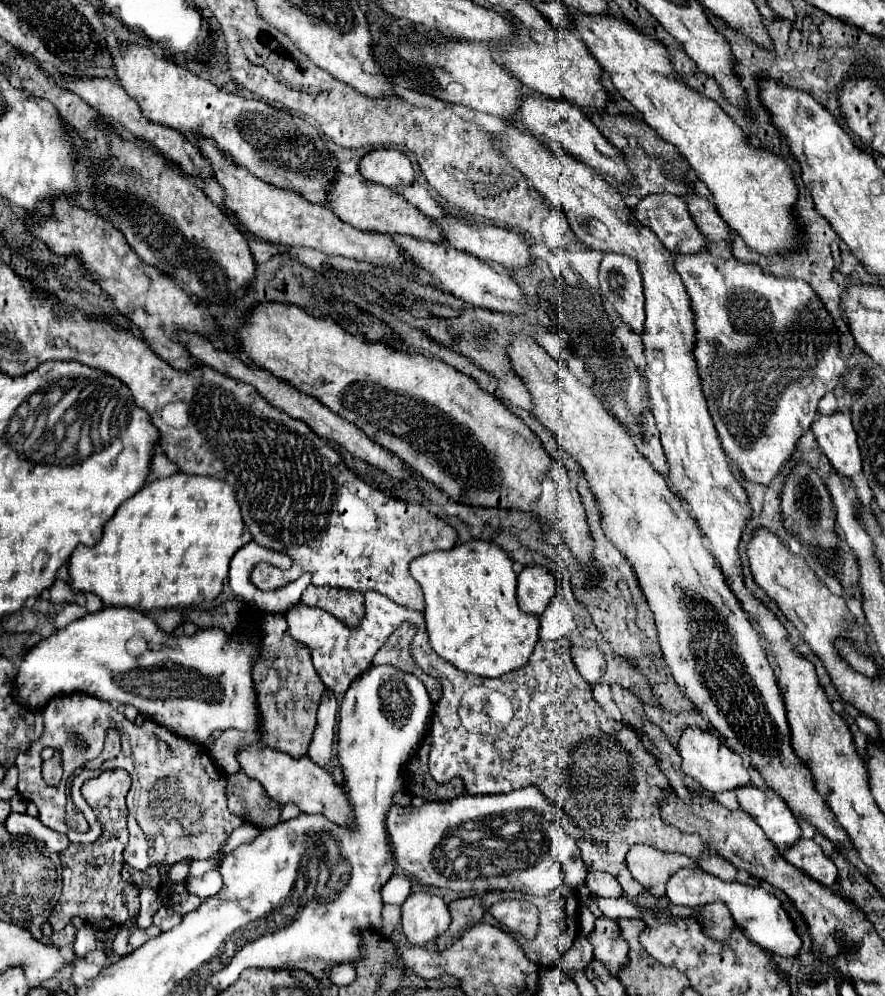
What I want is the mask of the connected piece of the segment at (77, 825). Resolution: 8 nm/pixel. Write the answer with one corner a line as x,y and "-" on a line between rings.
68,796
68,806
66,806
66,822
68,822
68,826
70,828
74,828
74,830
78,830
78,832
86,832
88,830
88,824
84,824
84,818
82,818
82,814
80,814
80,810
72,804
72,800
70,800
70,796

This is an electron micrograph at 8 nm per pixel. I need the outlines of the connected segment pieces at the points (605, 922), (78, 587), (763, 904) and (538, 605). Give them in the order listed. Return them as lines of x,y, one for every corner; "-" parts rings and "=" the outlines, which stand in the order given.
598,918
594,930
588,934
588,942
594,946
594,960
602,962
612,976
618,976
618,972
628,966
628,946
616,920
=
174,474
174,476
168,476
168,478
162,478
162,480
154,480
150,484
146,484
138,494
134,494
132,498
128,498
114,514
114,518
104,526
104,536
102,540
88,548
88,546
78,546
74,550
74,554
70,556
70,566
68,566
68,574
70,574
70,588
72,592
92,592
96,594
104,606
126,606
126,608
142,608
142,612
150,612
150,608
188,608
188,606
194,606
194,604
200,604
200,602
210,602
214,600
220,592
222,592
222,584
224,584
224,578
228,576
228,564
232,560
232,556
252,540
252,536
248,534
244,522
242,522
242,514
240,514
240,506
234,498
234,490
230,484
222,482
222,480
216,480
216,478
210,478
210,476
188,476
188,474
=
682,868
672,876
672,880
668,880
666,898
672,904
680,904
680,906
688,906
688,908
696,908
706,902
724,902
728,906
734,922
738,924
738,928
742,928
746,932
746,938
750,938
750,942
756,942
756,946
762,946
770,954
778,954
782,958
792,958
798,954
798,950
802,946
802,940
798,938
794,924
788,918
788,914
784,912
784,908
780,906
778,898
774,894
766,892
762,886
724,882
702,870
=
526,566
518,574
516,600
522,612
540,616
556,594
556,578
542,566

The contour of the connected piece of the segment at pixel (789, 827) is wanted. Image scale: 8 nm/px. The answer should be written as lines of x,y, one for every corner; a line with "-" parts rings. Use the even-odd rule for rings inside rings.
744,786
736,790
740,808
748,812
756,824
764,830
770,842
778,848
790,848
800,840
800,826
786,802
772,790

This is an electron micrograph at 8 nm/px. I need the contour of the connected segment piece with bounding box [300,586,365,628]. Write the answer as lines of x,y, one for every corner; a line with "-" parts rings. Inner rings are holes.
308,586
300,602
306,606
318,606
334,614
336,618
351,628
354,628
365,615
364,594
354,592
354,590

